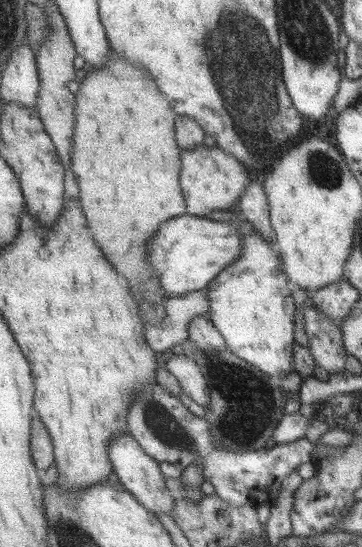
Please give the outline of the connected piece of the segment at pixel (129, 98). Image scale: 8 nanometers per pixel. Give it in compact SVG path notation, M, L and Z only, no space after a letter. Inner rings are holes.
M113 50L104 66L86 68L86 76L80 81L75 96L76 126L72 170L80 187L78 200L84 206L92 238L104 253L106 261L127 280L127 286L139 304L140 300L158 304L166 296L159 276L148 260L148 244L164 222L187 214L179 177L182 166L181 150L175 139L175 122L179 116L170 104L166 104L164 94L156 90L154 82L150 82L146 70L128 66L126 62L122 62L121 56L112 54L115 54Z

